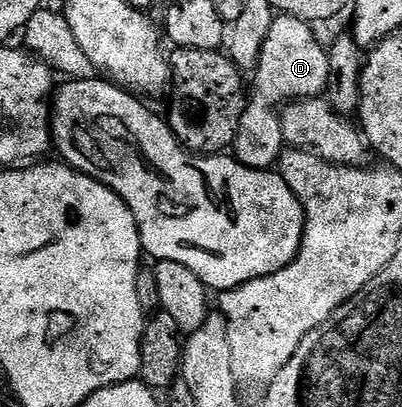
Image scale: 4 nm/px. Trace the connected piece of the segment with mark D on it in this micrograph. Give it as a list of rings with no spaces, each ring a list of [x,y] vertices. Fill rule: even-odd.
[[[289,16],[275,17],[272,28],[268,28],[268,40],[264,40],[264,48],[260,52],[258,69],[253,71],[254,94],[249,95],[244,112],[240,116],[238,131],[234,137],[232,147],[233,157],[238,159],[253,170],[269,170],[277,167],[278,157],[282,155],[284,143],[282,140],[282,119],[279,107],[287,100],[299,98],[317,98],[325,91],[328,84],[328,50],[325,45],[318,43],[318,38],[313,34],[311,23],[302,22],[298,18]]]

